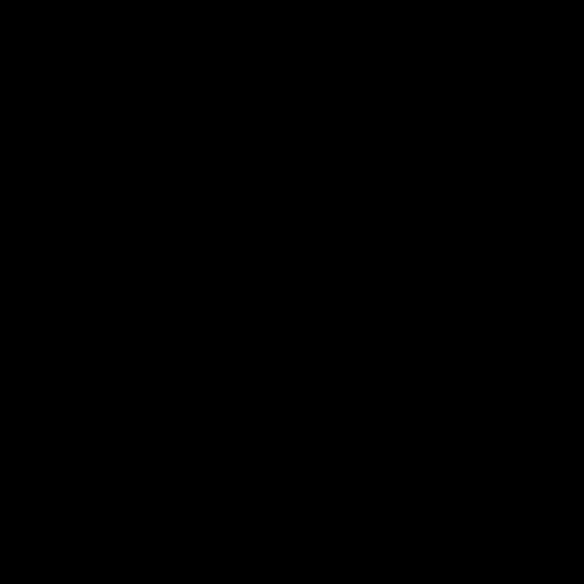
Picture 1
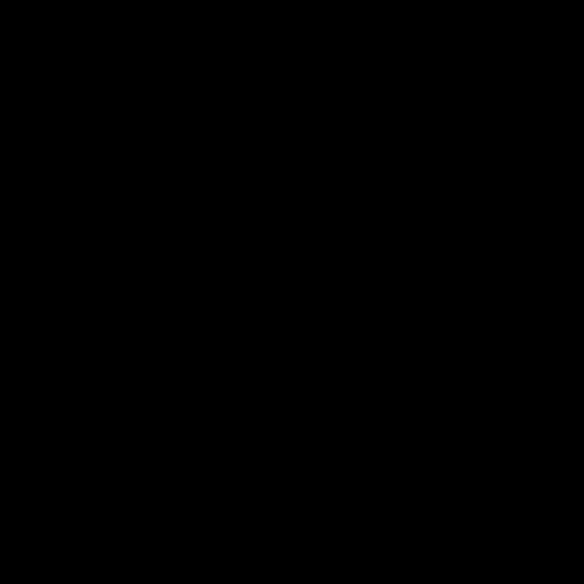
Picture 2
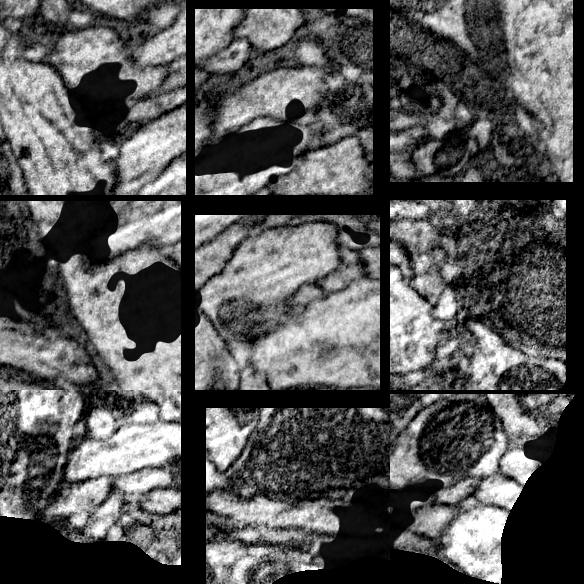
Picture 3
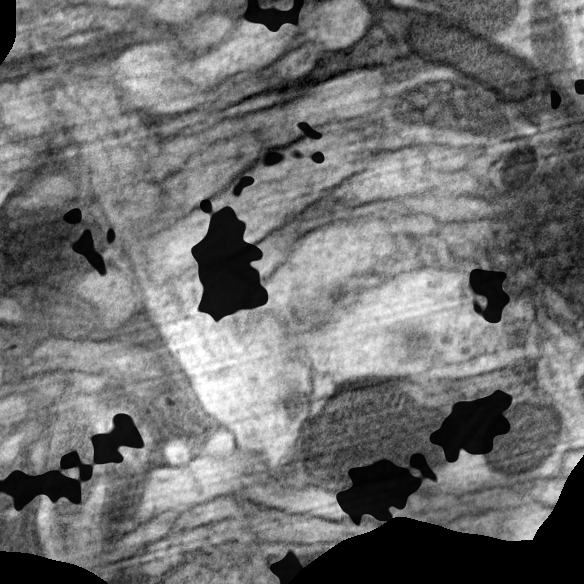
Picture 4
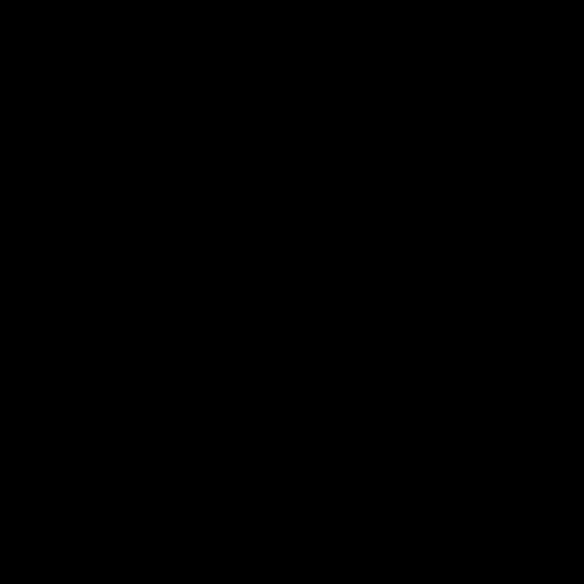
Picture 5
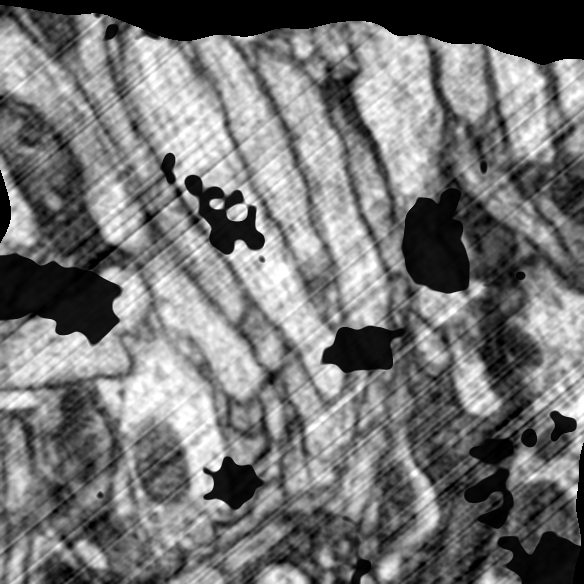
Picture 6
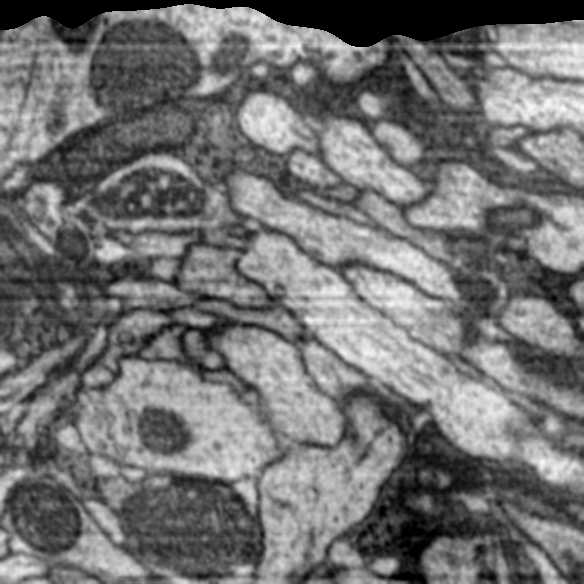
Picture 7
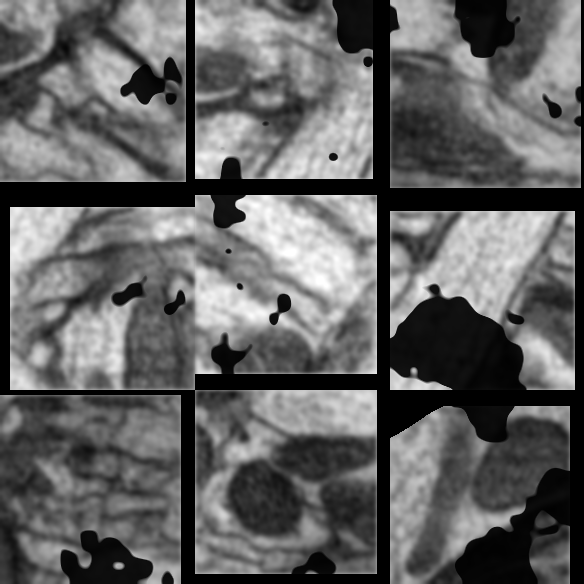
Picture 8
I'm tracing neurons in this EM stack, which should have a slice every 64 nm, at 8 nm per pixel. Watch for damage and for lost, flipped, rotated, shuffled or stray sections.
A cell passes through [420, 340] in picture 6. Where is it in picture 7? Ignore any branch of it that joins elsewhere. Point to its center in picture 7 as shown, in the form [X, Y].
[304, 166]

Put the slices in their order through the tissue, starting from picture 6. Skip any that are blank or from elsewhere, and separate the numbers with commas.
6, 7, 4, 3, 8

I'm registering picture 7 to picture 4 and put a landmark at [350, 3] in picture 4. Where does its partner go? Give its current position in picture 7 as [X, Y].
[255, 100]

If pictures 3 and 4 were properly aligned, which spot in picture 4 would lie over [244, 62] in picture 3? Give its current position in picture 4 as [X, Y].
[318, 63]

